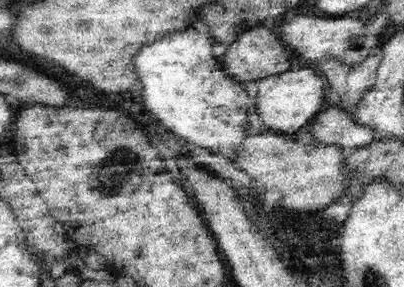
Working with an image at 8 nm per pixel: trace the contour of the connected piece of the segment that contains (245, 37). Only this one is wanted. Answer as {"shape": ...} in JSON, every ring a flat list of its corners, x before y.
{"shape":[[265,25,247,29,245,33,241,33,239,39,229,45,227,53,219,59,219,63,221,63,221,69,227,71,227,75,233,75,233,79,239,79,239,81,273,77,273,73,285,73,291,65,289,57,285,55,285,47,277,41,275,33,269,31]]}

